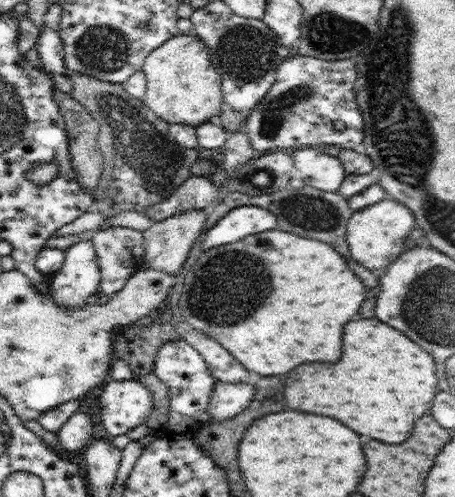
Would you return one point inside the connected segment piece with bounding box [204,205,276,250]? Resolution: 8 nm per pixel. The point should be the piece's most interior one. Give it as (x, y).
(240, 222)

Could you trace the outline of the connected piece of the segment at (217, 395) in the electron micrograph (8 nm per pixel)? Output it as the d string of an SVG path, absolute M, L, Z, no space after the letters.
M217 381L214 386L212 399L208 406L213 417L212 422L223 422L234 418L242 410L248 408L254 396L254 386L252 384L230 384L229 382Z

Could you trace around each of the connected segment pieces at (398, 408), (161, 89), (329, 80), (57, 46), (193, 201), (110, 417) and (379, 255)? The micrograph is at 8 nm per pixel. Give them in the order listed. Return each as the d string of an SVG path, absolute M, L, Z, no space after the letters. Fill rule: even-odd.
M364 318L346 324L342 358L336 364L308 362L296 366L284 394L290 408L334 416L362 436L400 444L410 436L416 420L430 410L438 392L434 358L400 330L378 318Z
M179 32L174 37L169 38L146 57L142 71L144 71L146 77L146 92L144 92L142 100L150 107L153 113L156 113L158 117L164 119L168 124L180 123L198 127L198 125L208 122L212 116L220 116L222 113L223 98L220 71L218 71L217 67L212 66L208 45L198 35Z
M292 54L284 58L280 63L280 68L276 71L276 81L272 88L256 103L252 113L246 119L246 135L250 137L252 149L256 155L263 155L272 148L290 148L290 146L300 147L325 147L328 145L338 145L344 149L354 149L363 143L364 117L360 105L356 101L356 78L359 75L356 62L350 59L328 61L313 56L302 56L302 54ZM336 120L344 123L345 129L337 131L334 129Z
M44 26L39 32L37 42L38 54L42 61L41 68L48 74L66 74L63 40L59 37L58 31Z
M208 173L204 176L191 174L170 198L164 198L162 202L150 206L146 214L153 222L162 221L192 209L208 210L216 198L218 188L214 186Z
M134 379L112 380L100 396L102 425L113 437L127 434L144 423L152 409L152 394Z
M386 197L380 202L354 211L347 224L346 238L354 260L370 270L385 269L405 250L404 242L416 227L412 211L396 199Z

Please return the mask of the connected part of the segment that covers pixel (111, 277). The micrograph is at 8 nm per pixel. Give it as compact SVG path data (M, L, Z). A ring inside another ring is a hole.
M106 228L91 238L100 269L99 293L112 296L142 265L144 238L128 228Z

